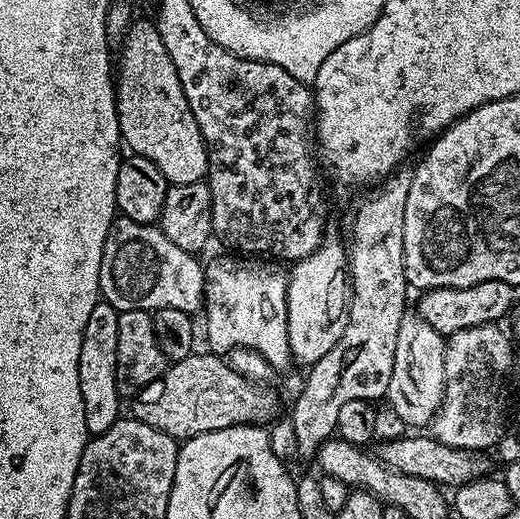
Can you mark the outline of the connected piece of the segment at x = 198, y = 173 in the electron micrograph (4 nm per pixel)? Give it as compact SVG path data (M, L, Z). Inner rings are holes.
M150 19L132 23L122 48L117 52L117 79L115 80L115 105L119 115L119 135L122 143L127 144L132 153L149 158L157 170L167 179L168 185L188 184L203 180L207 174L207 143L199 129L197 118L193 118L193 110L189 110L189 102L185 98L185 90L181 90L181 78L177 78L177 70L173 66L173 58L169 58L169 50L165 50L165 42L161 42L161 34Z

